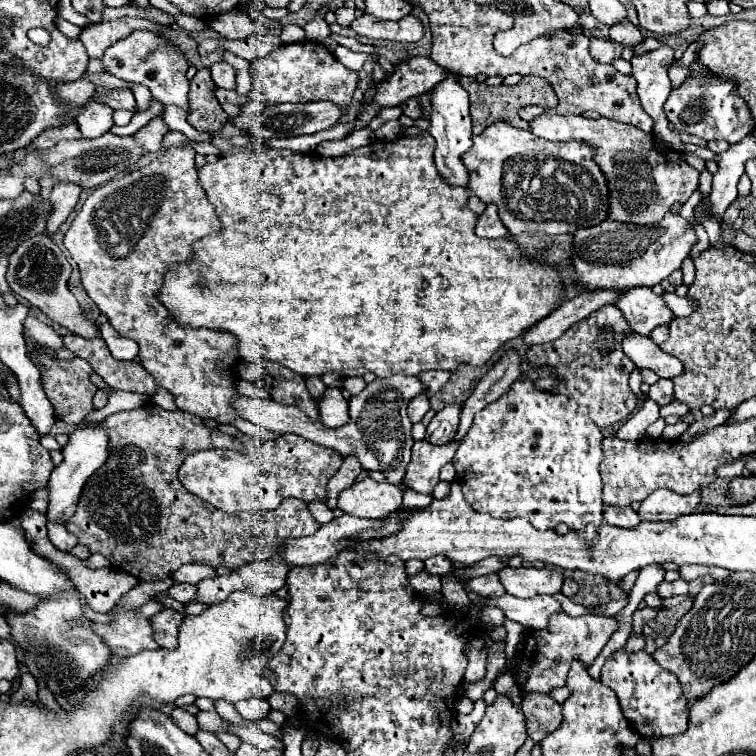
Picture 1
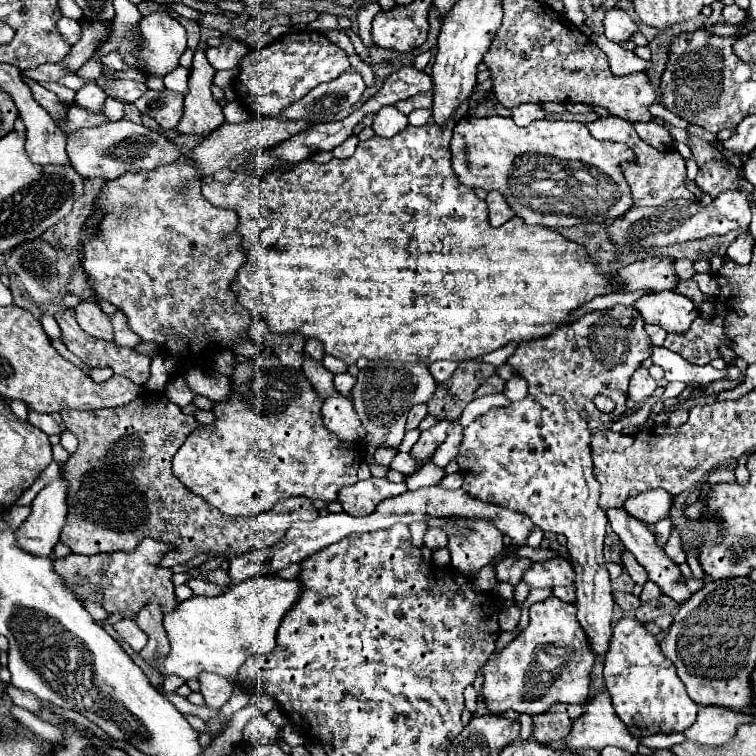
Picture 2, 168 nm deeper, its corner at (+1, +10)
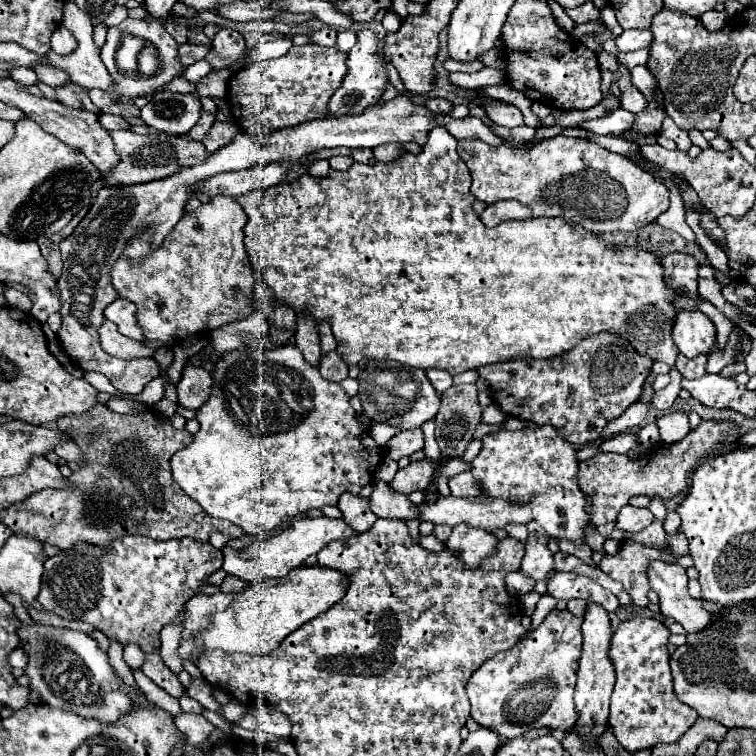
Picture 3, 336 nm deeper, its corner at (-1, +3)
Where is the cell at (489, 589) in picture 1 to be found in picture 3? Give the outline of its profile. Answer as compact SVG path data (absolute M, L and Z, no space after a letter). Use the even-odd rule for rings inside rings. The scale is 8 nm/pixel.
M529 533L527 541L527 553L521 563L521 573L533 577L533 579L545 579L547 573L553 569L553 553L547 547L547 539L537 533Z

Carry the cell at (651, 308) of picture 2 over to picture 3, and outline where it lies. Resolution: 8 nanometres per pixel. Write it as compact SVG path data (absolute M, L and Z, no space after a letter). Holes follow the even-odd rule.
M681 311L673 325L673 341L679 351L693 359L697 355L709 355L715 345L715 325L701 311Z

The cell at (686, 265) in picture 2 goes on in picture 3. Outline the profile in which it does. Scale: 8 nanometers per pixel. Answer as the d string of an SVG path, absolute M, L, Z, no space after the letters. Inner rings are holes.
M701 265L701 267L699 267L699 289L697 289L699 295L701 295L705 301L713 303L717 309L721 309L726 317L731 319L734 324L741 316L748 318L739 308L738 312L729 312L731 311L731 305L729 305L729 303L725 301L725 297L721 295L721 289L723 289L723 285L717 283L717 279L715 279L715 269L709 267L709 265Z

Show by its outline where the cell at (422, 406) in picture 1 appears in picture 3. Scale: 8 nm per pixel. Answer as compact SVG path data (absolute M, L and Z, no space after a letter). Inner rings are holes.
M417 427L417 429L401 431L399 435L395 435L387 443L385 455L393 461L399 461L401 457L411 457L419 449L423 449L423 431Z

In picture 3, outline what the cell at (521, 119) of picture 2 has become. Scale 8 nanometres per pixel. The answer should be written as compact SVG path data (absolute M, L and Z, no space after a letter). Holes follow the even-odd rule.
M475 89L475 91L473 91L471 103L483 107L485 113L487 113L487 117L489 117L495 125L511 127L511 129L523 125L523 115L521 115L521 111L519 111L515 105L495 101L495 99L491 99L483 89Z

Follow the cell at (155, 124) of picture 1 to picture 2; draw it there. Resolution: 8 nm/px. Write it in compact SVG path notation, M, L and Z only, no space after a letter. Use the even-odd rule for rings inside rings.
M147 90L135 102L135 106L139 108L141 114L153 118L163 128L175 128L183 116L183 96L173 94L169 90L161 90L161 92Z

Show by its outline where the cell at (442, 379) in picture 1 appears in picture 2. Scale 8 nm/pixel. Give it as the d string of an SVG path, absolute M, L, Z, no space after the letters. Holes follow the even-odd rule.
M437 360L437 362L431 362L431 364L429 364L429 370L431 370L431 374L433 374L433 378L435 378L437 382L449 380L451 374L455 372L455 368L457 368L455 362L445 362L445 360L443 360L443 362Z

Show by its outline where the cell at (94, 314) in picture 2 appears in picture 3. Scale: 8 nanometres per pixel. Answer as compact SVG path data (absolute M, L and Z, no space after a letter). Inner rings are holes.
M105 321L99 329L99 337L101 337L101 347L103 351L107 351L109 355L113 357L119 357L119 359L147 359L147 357L153 357L157 349L153 347L147 347L145 343L141 341L133 341L125 335L121 335L115 327L115 323L111 321Z

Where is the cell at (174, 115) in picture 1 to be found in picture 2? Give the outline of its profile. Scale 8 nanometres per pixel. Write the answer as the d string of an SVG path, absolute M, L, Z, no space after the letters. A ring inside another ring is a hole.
M179 66L177 70L173 70L171 74L167 74L163 80L165 80L165 88L171 90L171 92L177 92L181 96L187 94L187 78L189 78L189 70Z

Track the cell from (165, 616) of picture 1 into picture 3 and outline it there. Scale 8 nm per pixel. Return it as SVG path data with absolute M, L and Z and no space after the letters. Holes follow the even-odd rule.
M153 651L151 655L147 655L145 665L141 667L141 671L143 671L155 685L159 685L161 689L165 689L169 695L173 695L173 697L179 699L179 697L185 693L185 687L179 683L177 675L161 661L159 651Z

